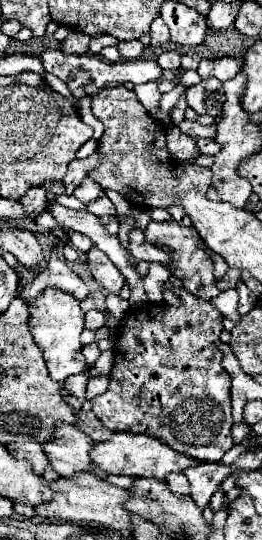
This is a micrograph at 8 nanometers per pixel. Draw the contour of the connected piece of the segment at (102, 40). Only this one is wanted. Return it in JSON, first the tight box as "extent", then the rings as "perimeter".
{"extent":[90,33,118,53],"perimeter":[[[102,33],[102,35],[96,35],[94,37],[94,45],[90,45],[92,47],[92,53],[100,53],[104,47],[108,47],[108,45],[118,45],[118,41],[112,37],[112,35],[108,35],[108,33]]]}

